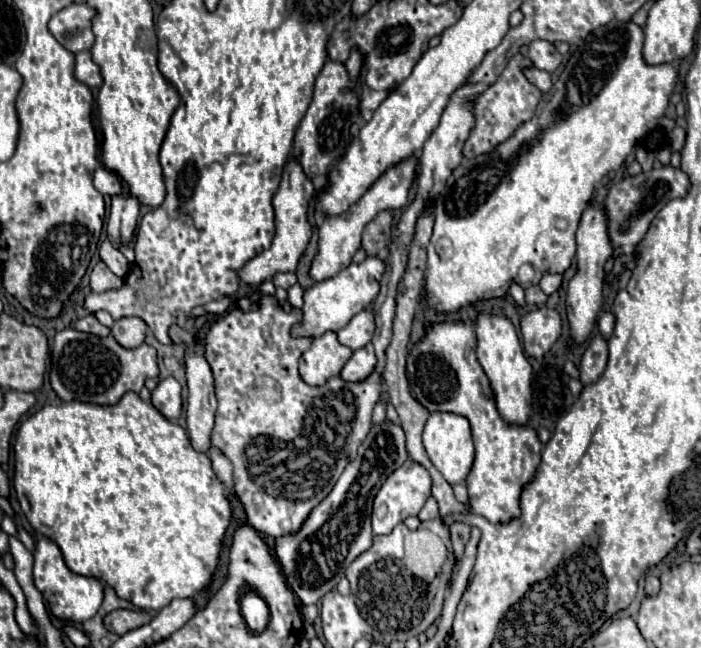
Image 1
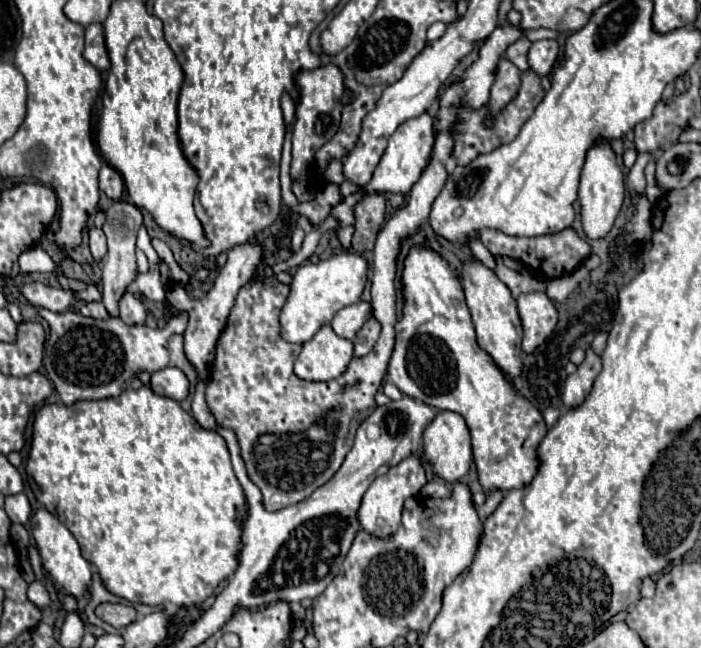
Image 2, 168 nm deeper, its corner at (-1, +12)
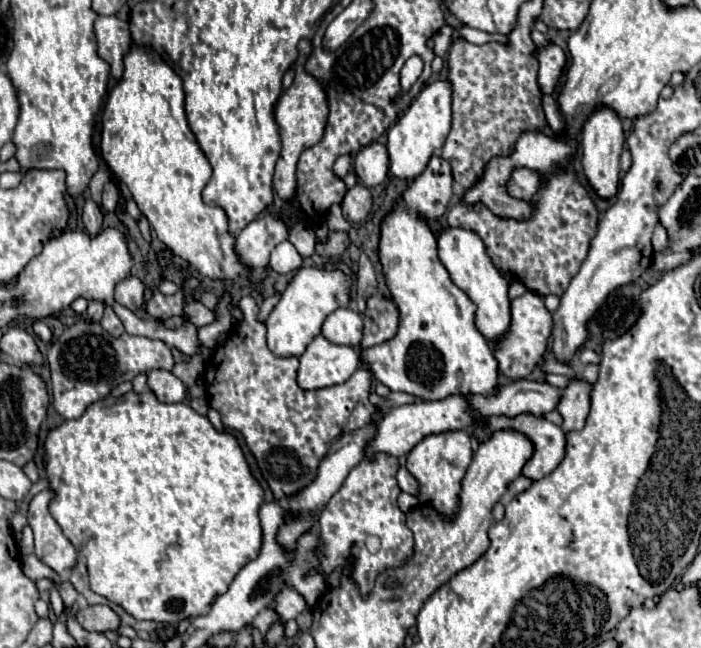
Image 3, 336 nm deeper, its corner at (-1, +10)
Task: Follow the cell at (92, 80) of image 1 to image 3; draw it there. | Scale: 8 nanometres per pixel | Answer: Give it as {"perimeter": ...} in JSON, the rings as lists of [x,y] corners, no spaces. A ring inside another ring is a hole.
{"perimeter":[[[114,14],[98,16],[94,28],[98,36],[98,54],[110,64],[112,78],[120,82],[124,74],[124,56],[130,52],[132,46],[130,26],[126,20],[120,20]]]}

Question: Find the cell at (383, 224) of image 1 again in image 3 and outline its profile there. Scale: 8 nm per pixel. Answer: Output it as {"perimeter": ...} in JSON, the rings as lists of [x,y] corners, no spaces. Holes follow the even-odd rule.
{"perimeter":[[[354,184],[346,192],[340,206],[342,206],[342,214],[348,222],[364,222],[364,218],[368,216],[370,208],[372,208],[372,194],[368,192],[366,186]]]}

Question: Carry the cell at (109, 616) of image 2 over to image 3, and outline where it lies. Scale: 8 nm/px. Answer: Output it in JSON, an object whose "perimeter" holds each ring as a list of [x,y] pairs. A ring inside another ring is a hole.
{"perimeter":[[[86,606],[76,612],[76,622],[88,632],[106,632],[120,626],[120,618],[110,606]]]}

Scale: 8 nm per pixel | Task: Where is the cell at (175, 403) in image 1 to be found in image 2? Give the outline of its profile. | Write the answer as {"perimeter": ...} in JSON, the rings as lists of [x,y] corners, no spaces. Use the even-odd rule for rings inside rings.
{"perimeter":[[[168,366],[168,368],[154,372],[150,386],[156,394],[172,398],[176,402],[180,402],[188,396],[188,378],[184,376],[184,372],[180,368]]]}

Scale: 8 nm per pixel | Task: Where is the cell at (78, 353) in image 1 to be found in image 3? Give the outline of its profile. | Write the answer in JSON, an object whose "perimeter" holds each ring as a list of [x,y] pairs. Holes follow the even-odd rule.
{"perimeter":[[[78,320],[72,324],[58,340],[52,342],[48,350],[48,364],[52,372],[52,396],[54,410],[70,420],[80,418],[84,410],[110,394],[124,380],[132,380],[136,374],[146,374],[154,368],[172,370],[174,358],[172,350],[162,340],[152,340],[146,336],[122,334],[112,338],[98,322]]]}

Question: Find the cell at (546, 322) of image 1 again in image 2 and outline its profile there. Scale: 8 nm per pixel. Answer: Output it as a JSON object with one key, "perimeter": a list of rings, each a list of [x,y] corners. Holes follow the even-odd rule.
{"perimeter":[[[530,292],[518,298],[518,312],[524,326],[522,350],[534,352],[556,328],[558,310],[546,292]]]}

